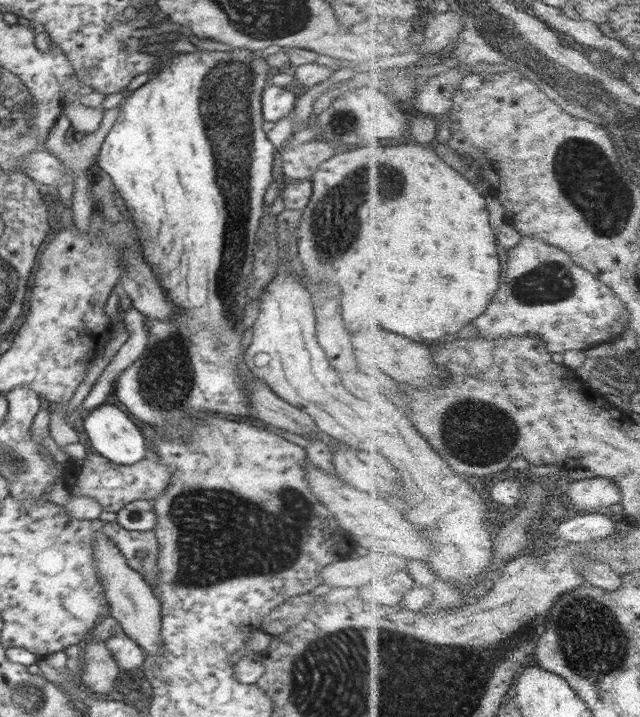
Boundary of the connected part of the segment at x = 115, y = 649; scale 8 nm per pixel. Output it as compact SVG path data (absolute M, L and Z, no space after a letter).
M124 631L113 634L105 643L120 670L135 673L142 664L144 665L145 652Z

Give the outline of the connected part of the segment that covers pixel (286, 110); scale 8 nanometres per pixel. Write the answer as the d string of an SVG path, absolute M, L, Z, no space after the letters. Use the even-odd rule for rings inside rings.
M269 83L262 92L261 104L263 118L268 126L291 116L297 102L292 92L288 92L284 87L279 88Z

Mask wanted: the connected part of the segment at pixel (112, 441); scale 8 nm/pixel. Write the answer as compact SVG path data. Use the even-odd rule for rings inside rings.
M104 403L92 410L92 412L83 420L84 432L90 439L93 450L98 455L106 457L116 464L136 464L139 460L151 454L151 450L146 447L145 427L137 422L131 415L126 413L125 409L120 409L111 403Z

